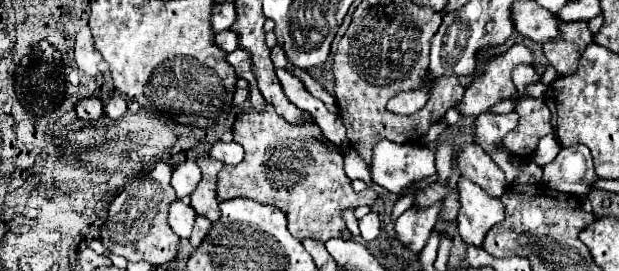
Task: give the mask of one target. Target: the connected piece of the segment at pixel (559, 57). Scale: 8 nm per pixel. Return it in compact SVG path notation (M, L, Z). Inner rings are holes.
M587 22L563 23L562 44L560 40L552 40L550 44L542 44L542 52L548 58L548 64L554 66L560 76L568 76L576 72L580 54L590 42L592 42L592 34Z

